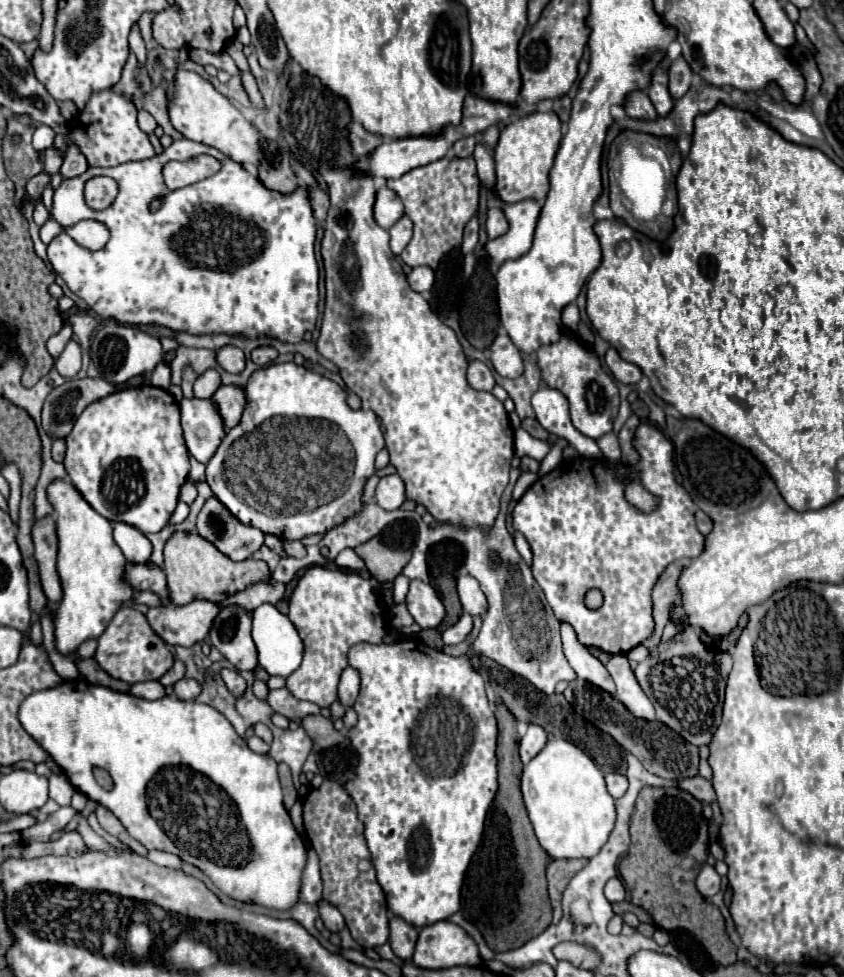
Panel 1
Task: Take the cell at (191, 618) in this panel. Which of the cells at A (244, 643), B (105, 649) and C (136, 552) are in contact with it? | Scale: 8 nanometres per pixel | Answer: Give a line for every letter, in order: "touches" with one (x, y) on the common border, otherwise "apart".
A: touches (213, 623)
B: touches (155, 631)
C: apart

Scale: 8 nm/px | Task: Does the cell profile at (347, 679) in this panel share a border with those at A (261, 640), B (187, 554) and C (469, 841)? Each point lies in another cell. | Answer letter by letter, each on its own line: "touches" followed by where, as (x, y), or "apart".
A: apart
B: apart
C: touches (359, 683)

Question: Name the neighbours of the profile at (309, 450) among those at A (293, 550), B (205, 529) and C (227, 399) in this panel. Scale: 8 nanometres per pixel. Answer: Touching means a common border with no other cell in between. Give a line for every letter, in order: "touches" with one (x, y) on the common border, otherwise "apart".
A: touches (292, 539)
B: touches (237, 517)
C: touches (242, 409)

